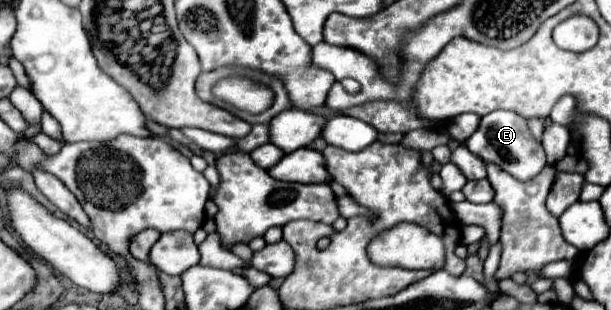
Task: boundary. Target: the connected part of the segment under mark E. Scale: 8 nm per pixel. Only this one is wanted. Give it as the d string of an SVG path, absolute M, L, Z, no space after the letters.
M492 111L484 115L480 127L468 139L468 149L486 163L506 169L518 181L528 181L546 167L546 153L542 145L530 135L526 119L514 111Z

